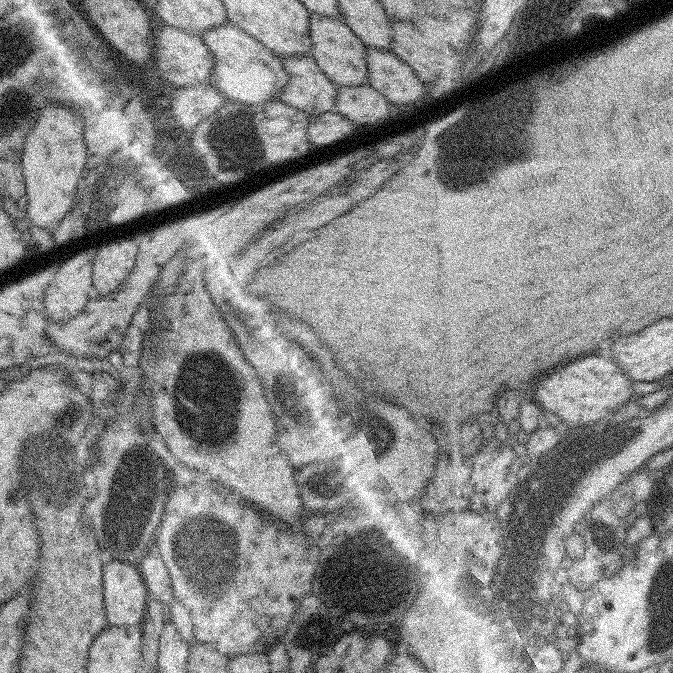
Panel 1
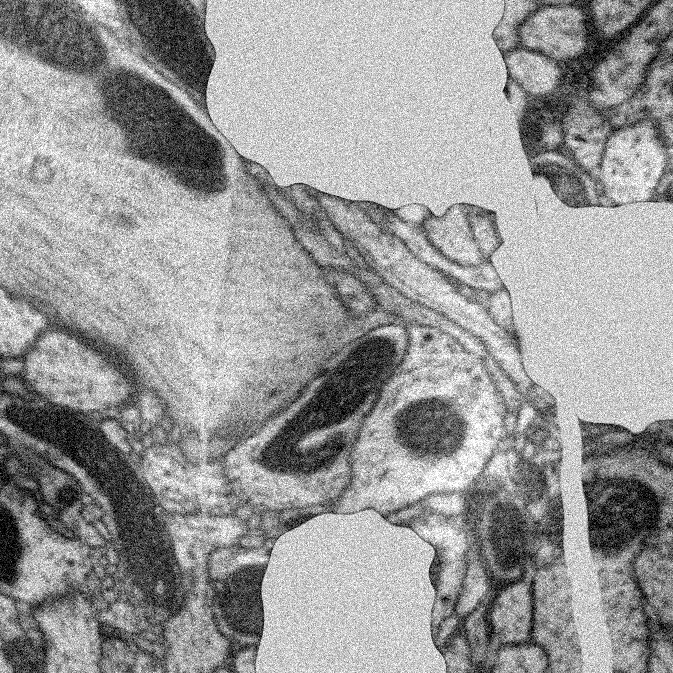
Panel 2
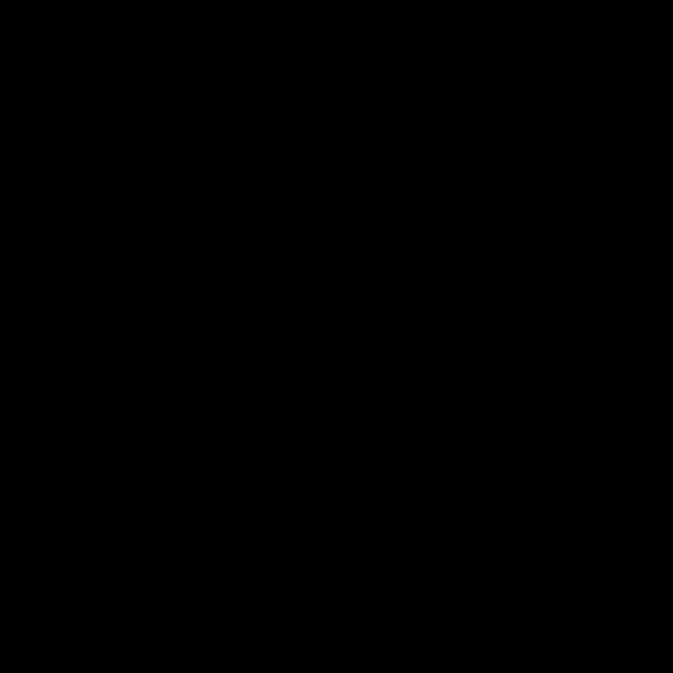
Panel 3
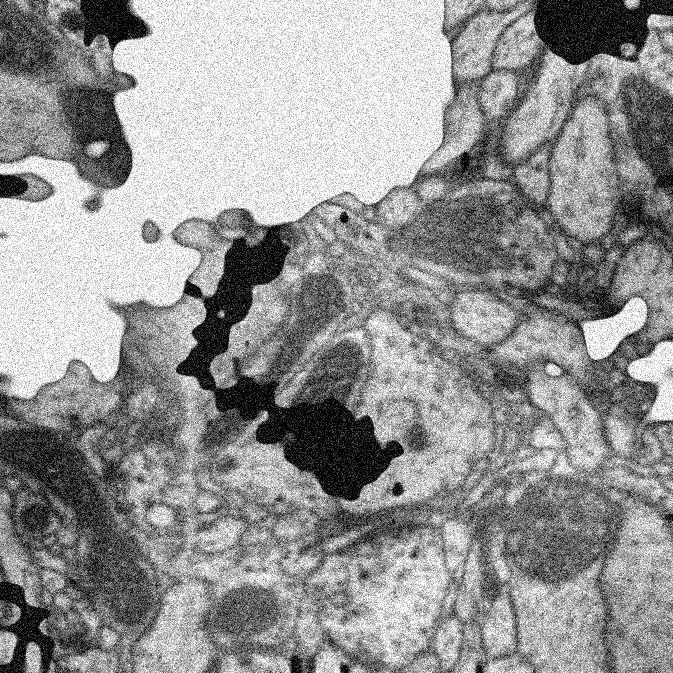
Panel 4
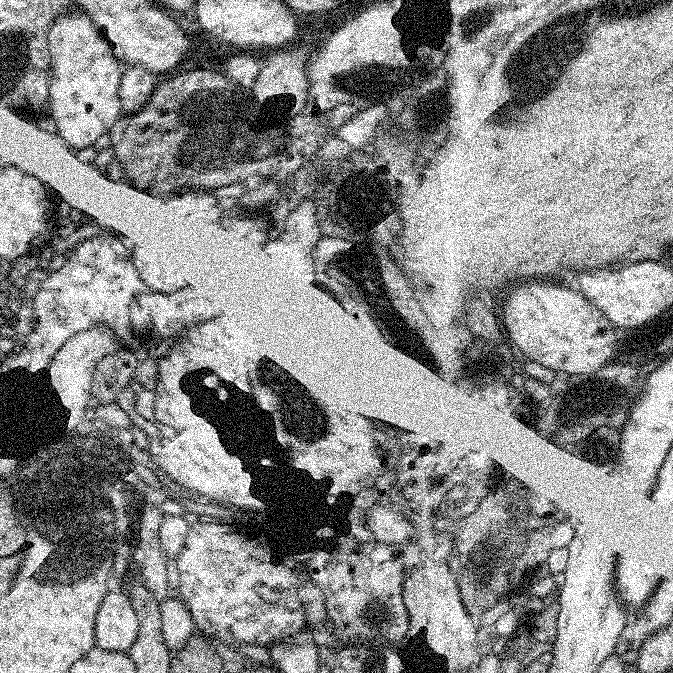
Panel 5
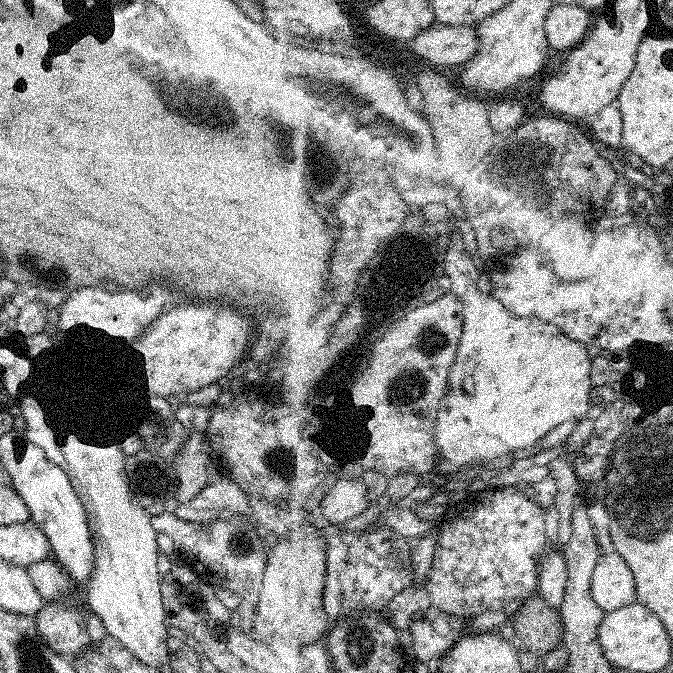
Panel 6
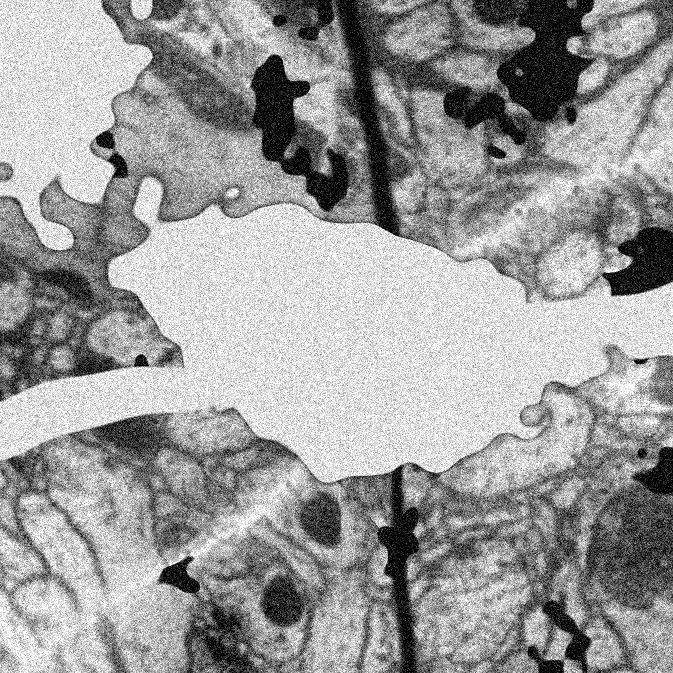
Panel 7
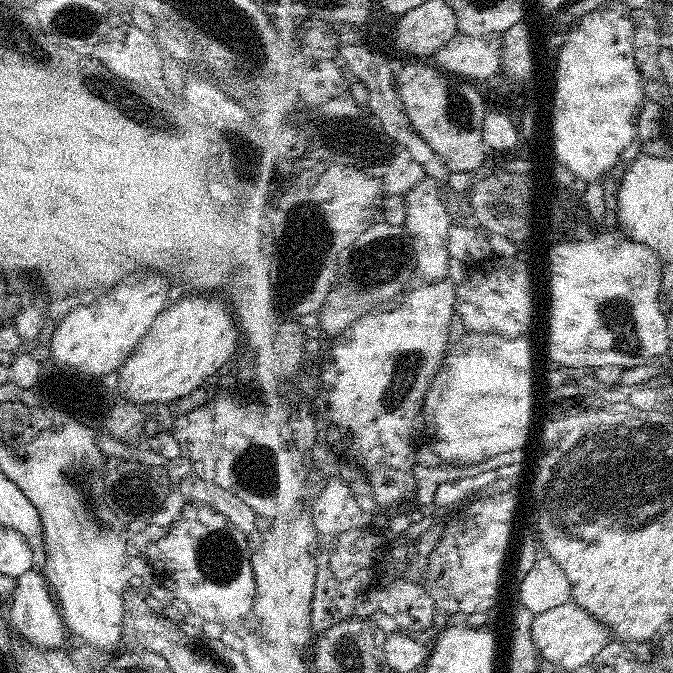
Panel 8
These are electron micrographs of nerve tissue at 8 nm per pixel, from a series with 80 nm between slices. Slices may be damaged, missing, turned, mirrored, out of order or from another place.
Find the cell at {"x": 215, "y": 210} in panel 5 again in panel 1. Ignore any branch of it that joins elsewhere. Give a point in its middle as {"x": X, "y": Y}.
{"x": 114, "y": 258}

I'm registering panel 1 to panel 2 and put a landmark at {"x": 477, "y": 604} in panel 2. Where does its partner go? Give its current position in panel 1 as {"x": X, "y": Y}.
{"x": 155, "y": 580}

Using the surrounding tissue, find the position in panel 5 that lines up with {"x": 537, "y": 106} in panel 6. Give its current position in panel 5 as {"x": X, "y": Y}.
{"x": 210, "y": 59}

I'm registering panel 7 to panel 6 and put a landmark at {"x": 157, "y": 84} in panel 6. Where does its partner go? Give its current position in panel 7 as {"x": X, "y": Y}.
{"x": 184, "y": 93}

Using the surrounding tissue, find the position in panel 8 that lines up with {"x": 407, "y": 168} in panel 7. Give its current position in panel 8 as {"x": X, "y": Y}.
{"x": 411, "y": 158}

